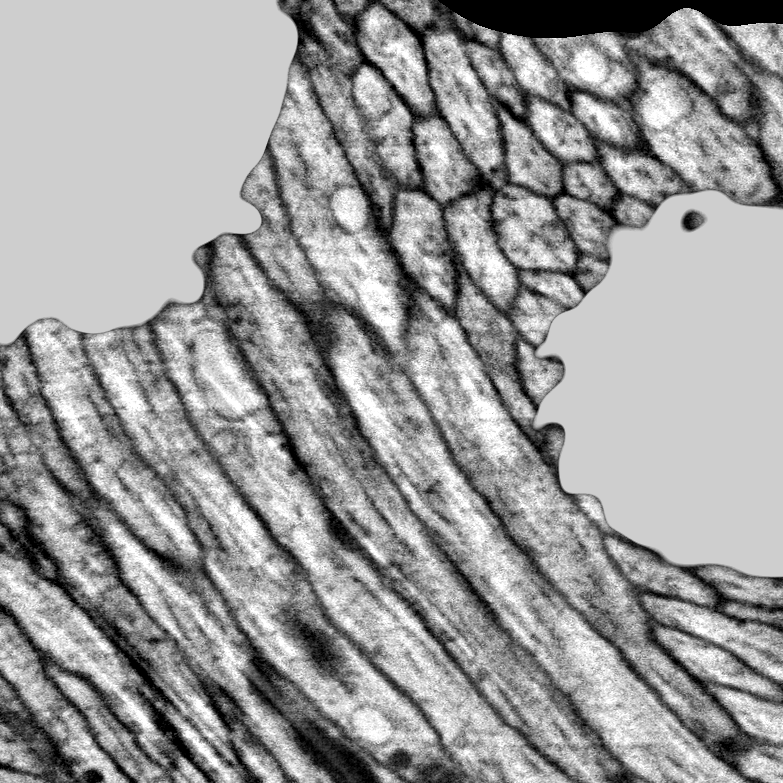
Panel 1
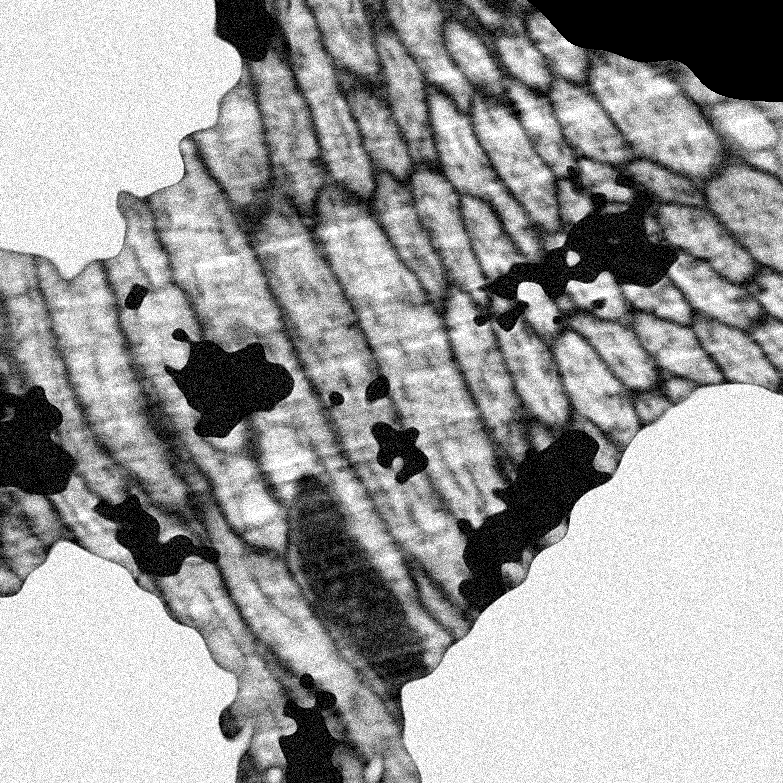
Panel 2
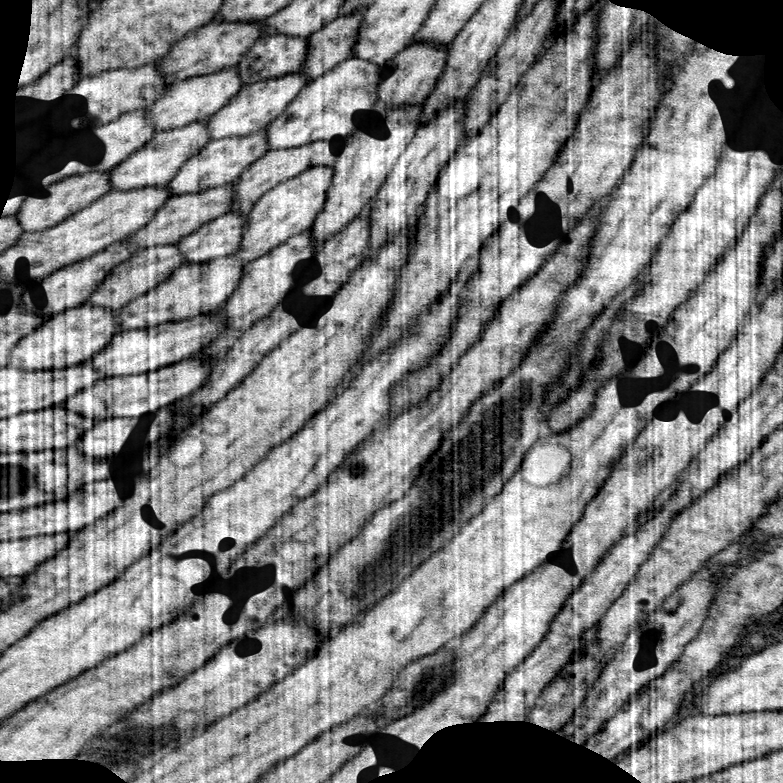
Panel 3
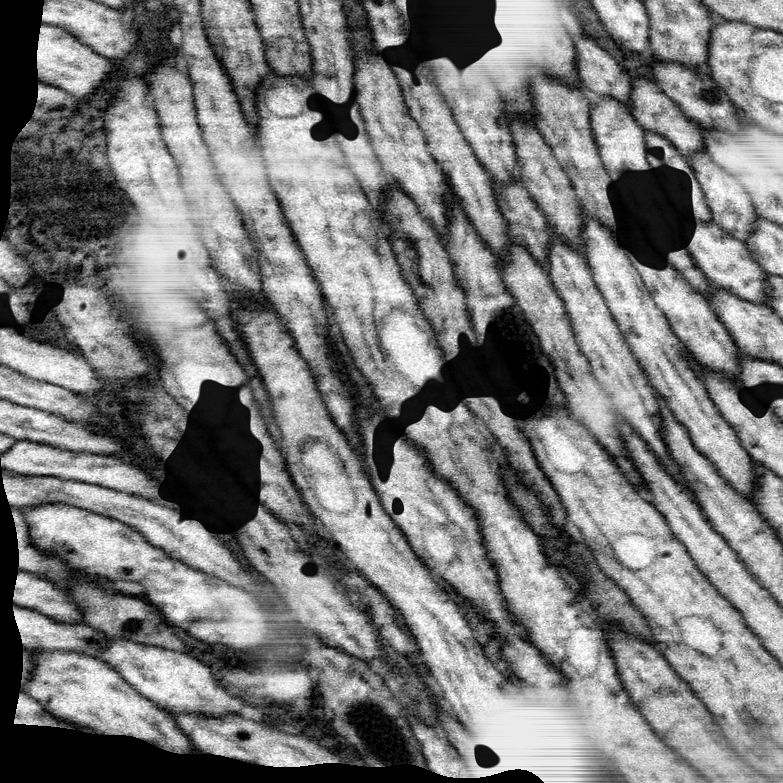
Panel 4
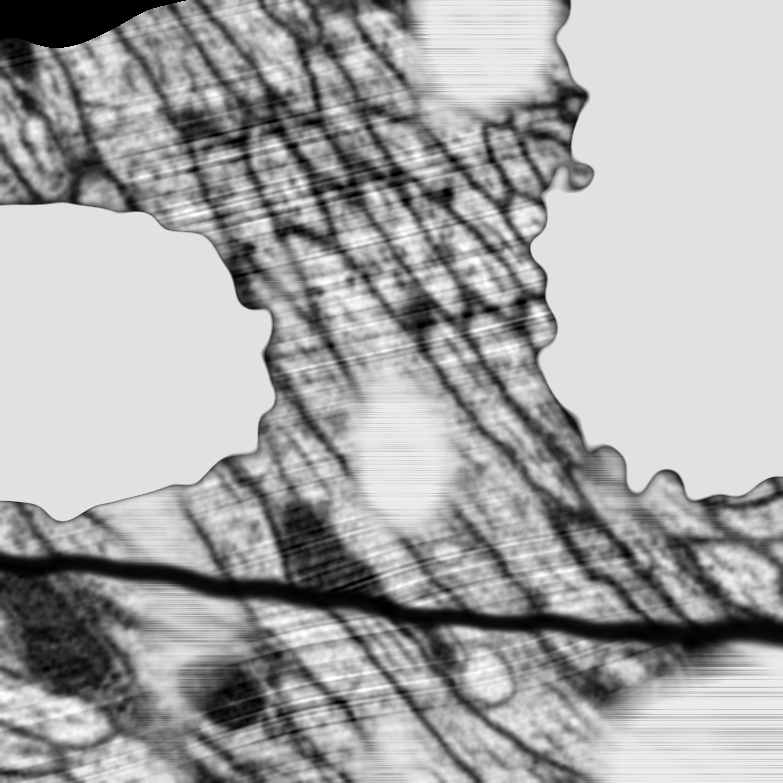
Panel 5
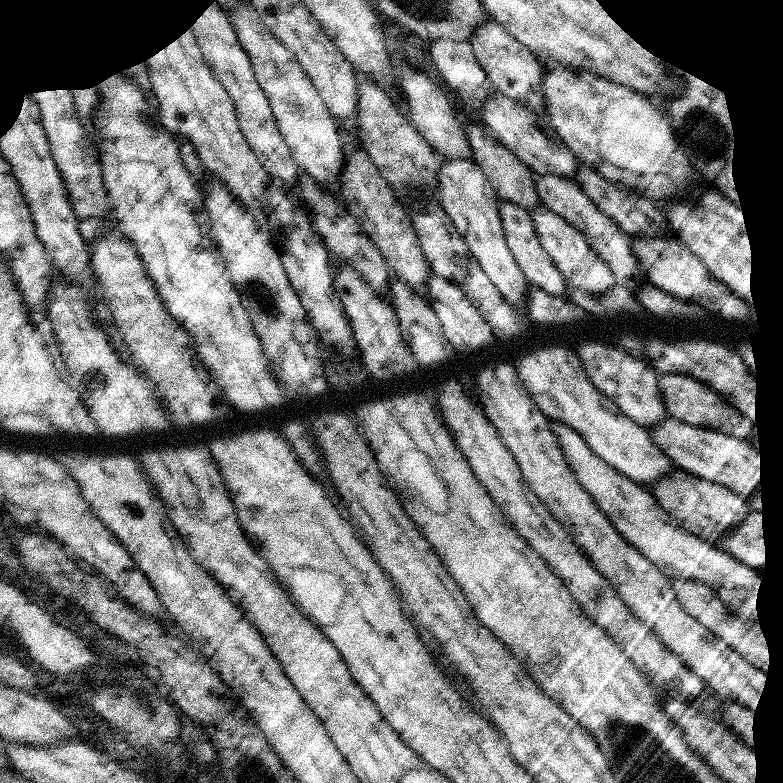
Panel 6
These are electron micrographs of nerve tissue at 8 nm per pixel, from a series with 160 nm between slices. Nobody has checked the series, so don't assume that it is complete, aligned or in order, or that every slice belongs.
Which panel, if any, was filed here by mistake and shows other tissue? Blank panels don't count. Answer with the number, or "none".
none

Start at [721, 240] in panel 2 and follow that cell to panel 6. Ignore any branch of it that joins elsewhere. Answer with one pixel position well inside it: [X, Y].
[671, 267]

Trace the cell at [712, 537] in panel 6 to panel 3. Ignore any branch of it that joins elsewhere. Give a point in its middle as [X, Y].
[134, 352]

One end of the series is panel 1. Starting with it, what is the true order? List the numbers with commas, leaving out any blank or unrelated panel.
1, 3, 2, 5, 6, 4

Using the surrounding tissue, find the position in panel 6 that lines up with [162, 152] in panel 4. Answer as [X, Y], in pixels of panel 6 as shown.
[28, 251]

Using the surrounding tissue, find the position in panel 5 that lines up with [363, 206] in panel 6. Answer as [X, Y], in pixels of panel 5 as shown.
[372, 175]

